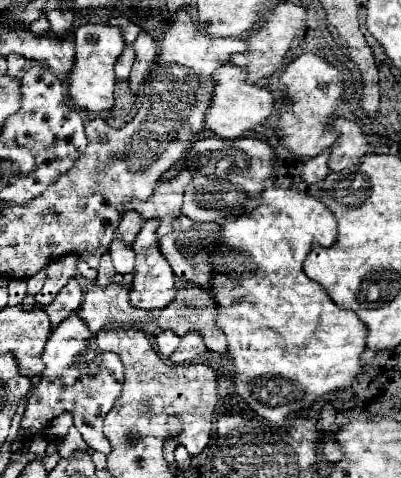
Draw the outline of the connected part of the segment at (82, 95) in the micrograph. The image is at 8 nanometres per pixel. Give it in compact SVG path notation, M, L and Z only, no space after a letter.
M83 25L75 33L75 69L69 77L69 97L87 111L105 111L113 107L113 91L115 91L115 61L127 47L121 27L109 25Z

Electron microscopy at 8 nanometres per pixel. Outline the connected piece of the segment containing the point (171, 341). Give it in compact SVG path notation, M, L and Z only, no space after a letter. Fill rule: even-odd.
M161 331L161 333L155 337L155 341L157 341L159 353L161 353L163 357L171 357L171 355L177 351L177 347L179 347L181 337L177 337L173 331Z

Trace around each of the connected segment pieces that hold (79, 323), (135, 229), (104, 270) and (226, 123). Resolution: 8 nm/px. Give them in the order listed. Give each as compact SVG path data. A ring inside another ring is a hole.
M71 313L63 319L49 335L49 341L43 351L45 371L41 383L31 391L27 409L21 421L21 427L27 429L27 437L41 435L41 431L63 411L73 413L75 425L85 437L85 443L101 453L109 453L111 445L105 441L101 423L105 413L115 405L123 391L123 363L117 353L101 351L95 343L95 335L89 331L79 313Z
M125 213L123 215L123 219L121 219L123 223L121 223L121 227L117 227L119 231L115 233L115 239L121 239L121 241L125 241L127 245L131 245L133 243L133 239L135 239L135 235L139 233L139 229L141 229L141 225L145 223L143 221L143 217L139 215L139 213Z
M105 255L105 257L101 259L101 265L99 265L97 271L99 271L99 275L97 275L97 285L99 285L99 287L109 287L109 285L113 283L115 273L117 273L109 255Z
M227 65L217 69L217 89L213 93L213 105L205 117L207 129L221 139L237 139L245 131L251 131L253 125L263 123L275 111L275 97L269 87L247 83L247 69L237 65Z

